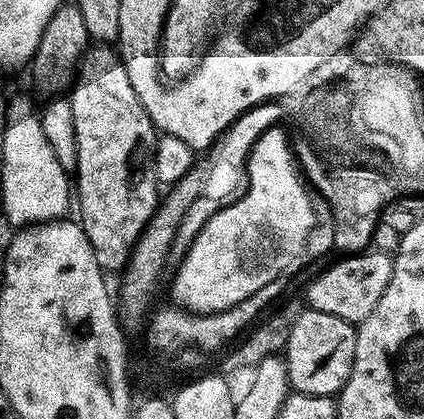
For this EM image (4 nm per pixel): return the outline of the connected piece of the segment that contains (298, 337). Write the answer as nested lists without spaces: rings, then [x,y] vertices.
[[[306,307],[296,323],[292,325],[284,348],[284,360],[288,379],[293,392],[334,397],[348,383],[348,375],[352,371],[352,359],[356,359],[356,329],[351,322],[340,319],[336,315],[328,315],[324,311]]]

